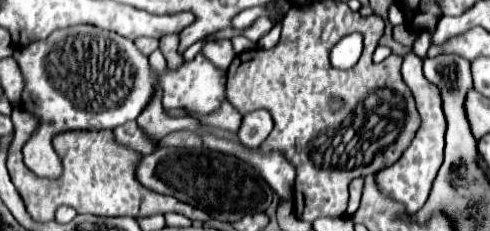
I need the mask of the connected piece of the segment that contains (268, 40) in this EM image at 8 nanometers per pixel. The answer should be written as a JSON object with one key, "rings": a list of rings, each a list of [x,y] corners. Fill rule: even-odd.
{"rings":[[[281,23],[274,25],[273,28],[270,30],[270,32],[268,34],[266,34],[257,43],[257,46],[259,48],[265,48],[265,49],[270,49],[270,48],[274,47],[280,39],[281,30],[282,30]]]}

